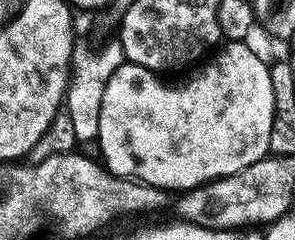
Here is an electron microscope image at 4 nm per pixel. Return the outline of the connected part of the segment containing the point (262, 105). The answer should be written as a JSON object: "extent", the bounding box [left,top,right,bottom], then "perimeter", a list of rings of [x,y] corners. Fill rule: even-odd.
{"extent":[96,42,274,194],"perimeter":[[[248,42],[225,43],[223,47],[203,65],[205,68],[202,69],[197,76],[190,77],[185,84],[167,84],[167,82],[164,81],[167,79],[161,78],[157,73],[151,72],[150,69],[143,68],[137,64],[125,62],[118,66],[110,76],[109,81],[106,82],[96,136],[98,145],[100,144],[100,153],[98,153],[98,156],[104,167],[114,173],[115,176],[126,176],[133,180],[139,180],[141,184],[149,184],[155,188],[163,188],[179,194],[188,191],[189,188],[196,188],[199,184],[209,184],[211,180],[238,174],[246,166],[250,166],[254,162],[258,162],[269,155],[270,128],[274,119],[274,91],[270,84],[270,64],[268,60],[264,61],[250,45],[251,43]]]}

